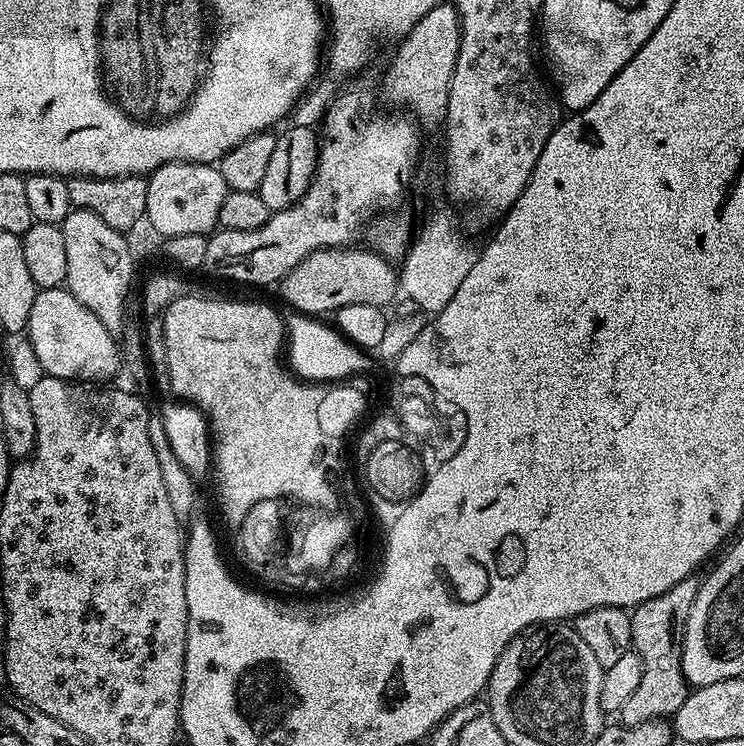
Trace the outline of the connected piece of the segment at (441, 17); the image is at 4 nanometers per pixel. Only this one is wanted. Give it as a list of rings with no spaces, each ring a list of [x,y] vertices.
[[[441,2],[438,6],[434,6],[434,10],[430,10],[430,14],[423,16],[409,32],[405,32],[397,44],[400,45],[397,46],[396,53],[393,54],[392,61],[384,72],[385,98],[392,104],[401,104],[405,108],[401,109],[415,117],[421,125],[439,125],[448,109],[450,78],[454,74],[454,62],[460,45],[460,15],[456,13],[455,3]]]

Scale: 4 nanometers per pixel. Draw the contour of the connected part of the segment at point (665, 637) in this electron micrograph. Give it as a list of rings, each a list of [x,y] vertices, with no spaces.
[[[690,575],[678,582],[678,586],[670,586],[666,594],[658,594],[658,598],[650,598],[631,609],[632,648],[642,658],[642,679],[638,682],[638,690],[630,694],[626,706],[619,710],[621,725],[639,728],[642,722],[671,718],[678,706],[686,702],[690,685],[682,670],[684,631],[690,618],[690,606],[694,606],[699,589],[700,580]]]

